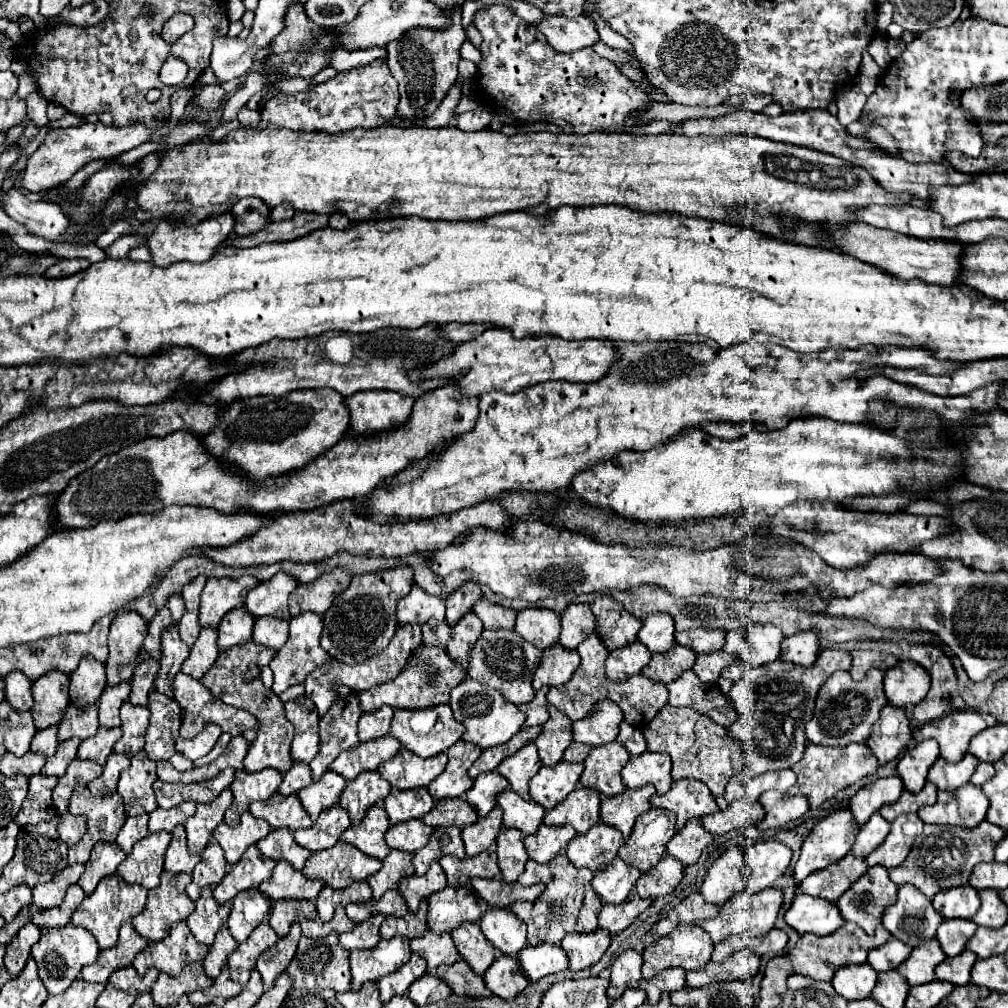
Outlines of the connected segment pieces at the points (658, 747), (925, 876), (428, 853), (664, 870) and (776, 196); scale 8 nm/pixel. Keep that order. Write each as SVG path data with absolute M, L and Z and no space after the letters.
M667 704L643 728L643 736L649 752L667 752L671 756L673 780L693 778L705 782L715 796L723 796L729 778L739 774L745 766L741 744L729 736L729 730L691 708L673 708Z
M987 820L981 822L977 828L957 828L957 826L931 826L927 824L923 834L917 836L907 860L901 866L895 866L889 870L889 876L895 884L913 884L919 888L927 898L933 898L933 894L965 886L969 880L971 870L981 862L993 862L985 858L993 858L995 844L1005 836L1005 832L999 826L989 824Z
M457 826L435 828L433 830L433 834L429 838L429 844L413 854L415 874L419 874L419 876L425 874L429 870L429 864L433 860L439 860L445 854L451 854L455 858L463 858L465 856L465 848L463 848L463 840L461 840L461 830Z
M665 856L653 870L641 874L635 890L641 898L659 898L673 892L683 880L683 866L673 856Z
M269 126L261 132L253 128L239 128L231 132L223 142L211 142L209 138L203 140L193 140L187 146L177 146L169 152L161 154L161 164L159 168L143 182L137 186L135 192L135 208L137 208L137 218L139 220L151 220L163 214L173 214L185 218L189 224L201 222L209 216L217 216L221 212L231 210L231 206L241 200L257 196L263 198L271 208L281 204L281 202L291 202L295 210L307 210L307 212L325 212L325 214L345 214L351 222L367 222L367 220L389 220L389 218L403 218L403 216L419 216L419 218L429 218L429 220L483 220L495 214L507 214L507 212L523 212L525 208L537 206L537 204L547 204L549 210L555 210L559 206L575 206L575 208L587 208L587 206L597 206L597 204L619 204L633 208L637 212L677 212L683 216L697 216L705 220L717 220L725 224L741 224L749 226L755 232L769 236L769 238L781 238L785 242L795 242L811 248L825 248L825 250L835 250L833 238L829 230L839 230L841 226L849 224L855 220L855 208L865 208L871 204L891 204L891 194L883 190L877 180L861 170L861 166L853 166L851 162L845 162L843 158L829 156L829 154L817 154L817 150L801 148L801 146L785 146L781 142L769 142L767 138L753 138L753 136L739 136L731 134L729 138L713 138L713 136L633 136L633 134L617 134L617 132L589 132L589 134L551 134L551 132L529 132L529 134L513 134L505 136L501 132L493 130L479 130L479 132L463 132L457 130L455 126L447 128L421 128L421 126L379 126L373 130L363 130L363 128L353 128L345 130L339 134L329 134L329 132L295 132L287 128L277 128Z

